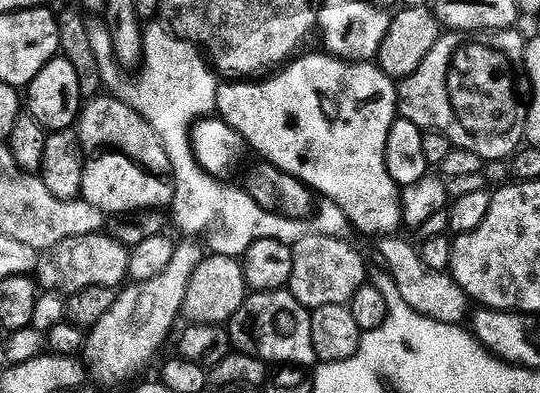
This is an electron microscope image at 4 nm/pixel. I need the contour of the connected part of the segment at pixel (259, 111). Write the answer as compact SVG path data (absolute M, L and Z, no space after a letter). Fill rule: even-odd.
M320 53L320 55L307 55L304 59L296 58L290 65L284 66L272 79L267 79L264 83L259 81L227 81L219 88L215 98L215 106L223 122L229 124L231 128L240 135L244 144L251 147L257 154L261 155L266 162L275 167L279 167L285 174L292 175L309 187L312 192L323 194L324 200L333 202L340 208L345 216L346 222L351 222L363 235L375 235L374 237L391 237L396 234L395 230L400 230L403 222L403 200L401 198L401 188L398 183L389 177L389 169L385 165L385 145L389 137L389 129L394 125L397 118L397 83L396 80L388 77L383 70L374 62L369 63L348 63L345 59L337 59L333 55Z

